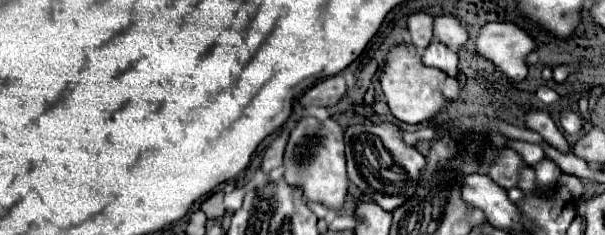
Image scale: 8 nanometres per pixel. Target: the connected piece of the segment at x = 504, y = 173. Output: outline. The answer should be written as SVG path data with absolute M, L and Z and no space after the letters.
M500 150L498 160L492 164L490 176L494 178L494 182L500 182L500 186L504 186L506 190L518 186L520 182L520 172L526 168L528 164L522 160L522 156L516 150Z

